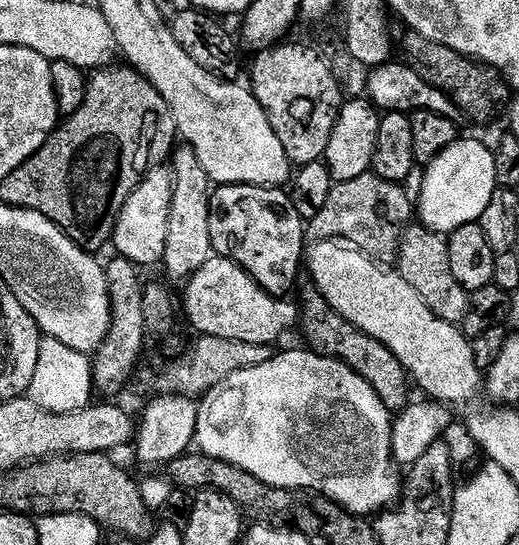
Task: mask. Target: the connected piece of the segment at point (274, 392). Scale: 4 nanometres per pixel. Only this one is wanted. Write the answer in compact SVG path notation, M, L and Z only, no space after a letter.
M309 348L290 349L287 353L275 352L268 363L260 363L260 367L248 367L244 371L236 371L236 375L228 375L224 383L212 387L207 393L202 394L197 402L198 422L196 423L196 445L201 452L208 454L212 459L222 459L224 463L232 463L240 467L240 471L248 471L248 475L256 475L260 483L268 483L272 487L281 489L296 489L299 491L313 491L321 493L329 501L336 502L350 513L355 515L377 515L383 509L397 502L404 484L403 478L398 478L399 466L394 464L394 423L391 410L372 391L372 387L363 377L356 375L356 371L333 357L321 357L320 354Z

